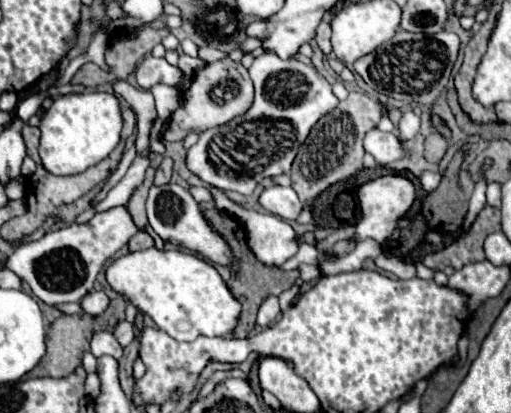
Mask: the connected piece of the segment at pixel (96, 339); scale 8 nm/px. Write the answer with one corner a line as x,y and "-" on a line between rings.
99,331
99,333
93,335
93,339
91,339
91,351
93,353
109,353
115,359
121,359
123,357
123,347
107,331

